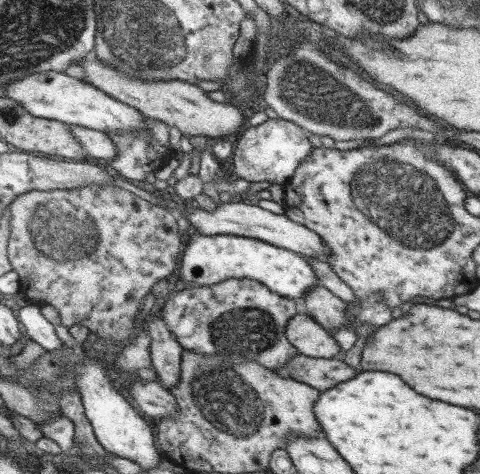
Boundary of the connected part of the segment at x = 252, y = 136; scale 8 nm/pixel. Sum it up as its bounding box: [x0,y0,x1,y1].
[234,118,311,186]

